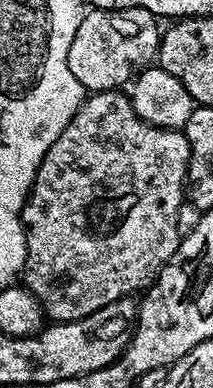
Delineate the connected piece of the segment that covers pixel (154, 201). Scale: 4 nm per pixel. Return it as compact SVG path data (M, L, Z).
M107 90L93 92L86 97L81 107L75 112L75 116L71 116L67 128L63 128L61 135L53 141L51 148L43 156L33 186L29 190L29 198L25 201L25 207L21 209L21 223L25 226L23 285L37 297L37 303L40 304L46 319L54 323L78 322L80 318L99 312L99 308L107 308L107 304L115 300L136 295L136 290L141 292L153 285L153 279L171 260L171 256L176 252L182 239L176 231L176 220L179 217L181 204L186 201L185 173L188 171L189 145L187 136L182 131L147 124L129 103L128 93Z

